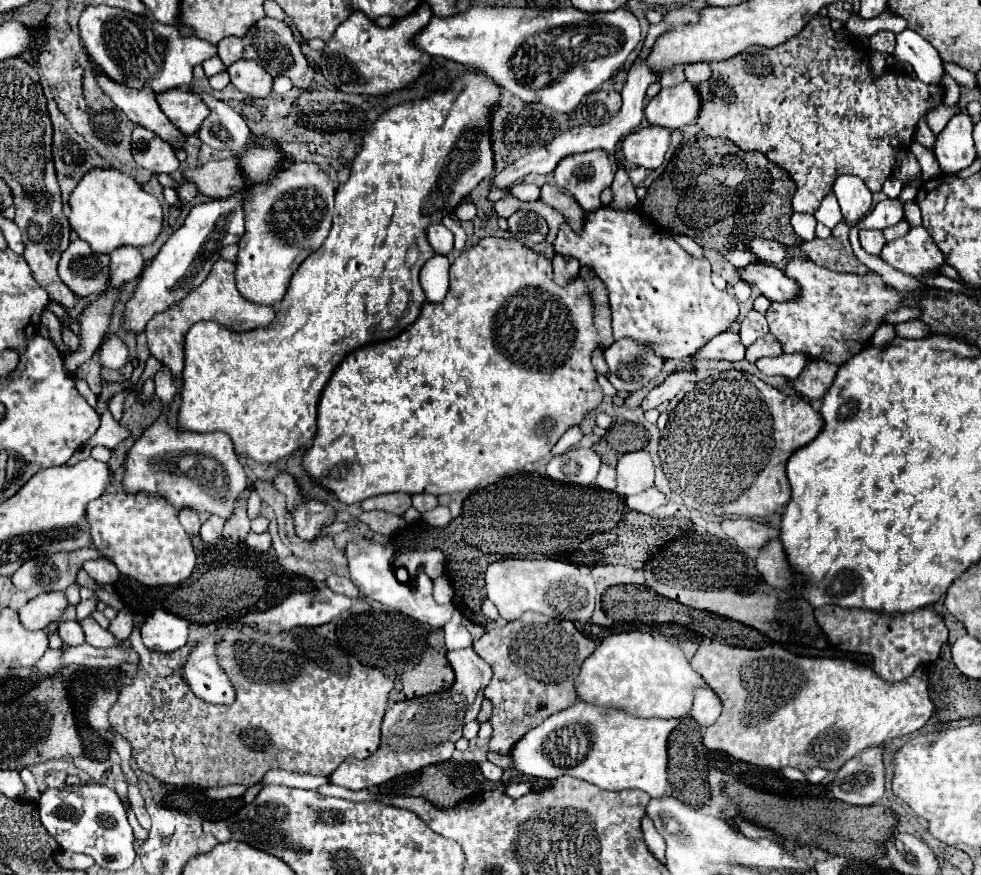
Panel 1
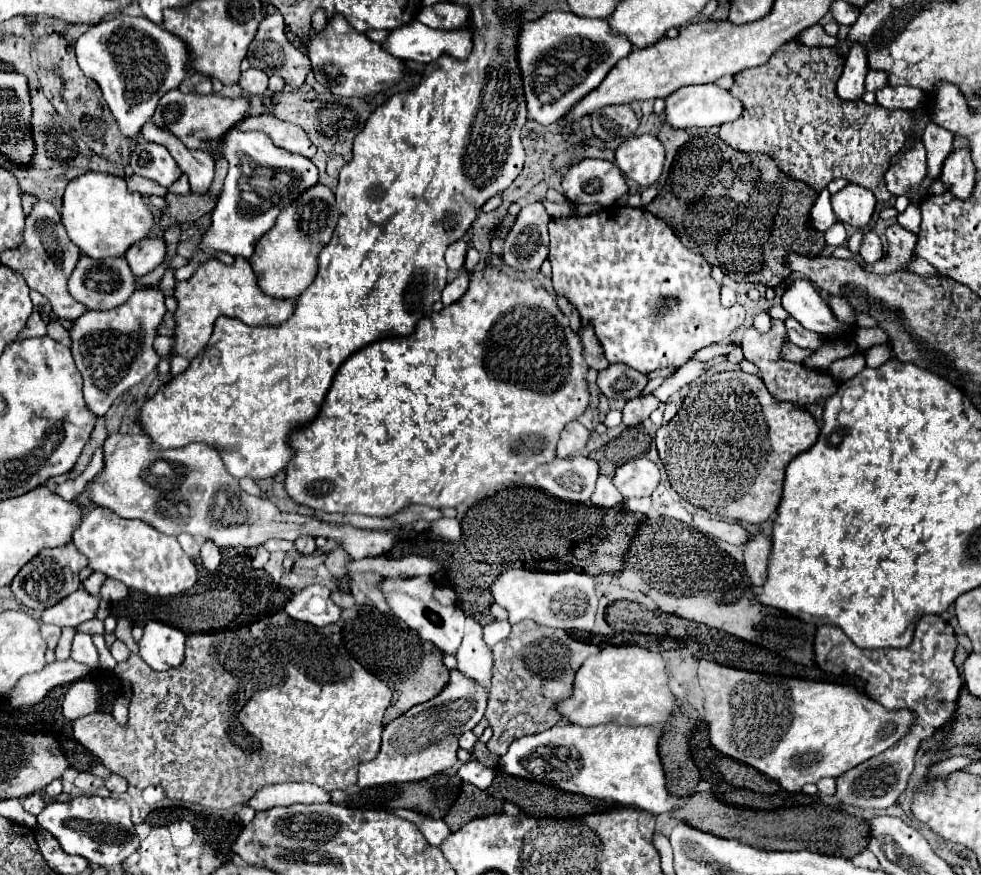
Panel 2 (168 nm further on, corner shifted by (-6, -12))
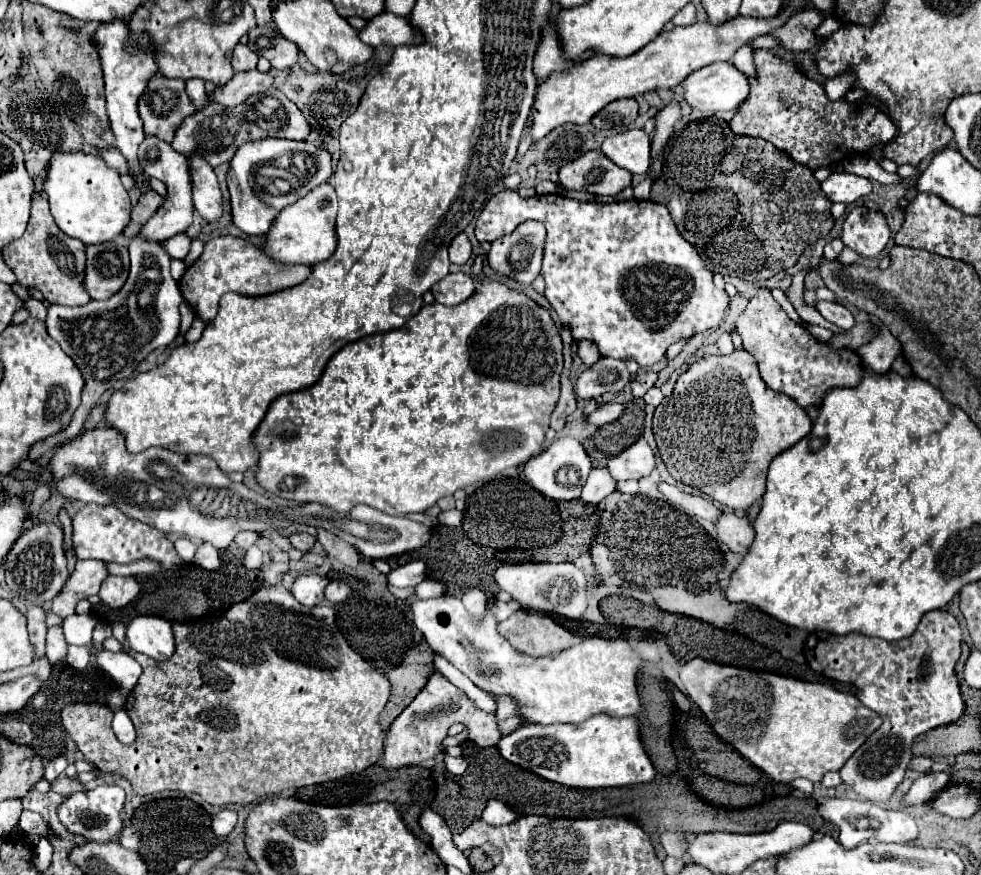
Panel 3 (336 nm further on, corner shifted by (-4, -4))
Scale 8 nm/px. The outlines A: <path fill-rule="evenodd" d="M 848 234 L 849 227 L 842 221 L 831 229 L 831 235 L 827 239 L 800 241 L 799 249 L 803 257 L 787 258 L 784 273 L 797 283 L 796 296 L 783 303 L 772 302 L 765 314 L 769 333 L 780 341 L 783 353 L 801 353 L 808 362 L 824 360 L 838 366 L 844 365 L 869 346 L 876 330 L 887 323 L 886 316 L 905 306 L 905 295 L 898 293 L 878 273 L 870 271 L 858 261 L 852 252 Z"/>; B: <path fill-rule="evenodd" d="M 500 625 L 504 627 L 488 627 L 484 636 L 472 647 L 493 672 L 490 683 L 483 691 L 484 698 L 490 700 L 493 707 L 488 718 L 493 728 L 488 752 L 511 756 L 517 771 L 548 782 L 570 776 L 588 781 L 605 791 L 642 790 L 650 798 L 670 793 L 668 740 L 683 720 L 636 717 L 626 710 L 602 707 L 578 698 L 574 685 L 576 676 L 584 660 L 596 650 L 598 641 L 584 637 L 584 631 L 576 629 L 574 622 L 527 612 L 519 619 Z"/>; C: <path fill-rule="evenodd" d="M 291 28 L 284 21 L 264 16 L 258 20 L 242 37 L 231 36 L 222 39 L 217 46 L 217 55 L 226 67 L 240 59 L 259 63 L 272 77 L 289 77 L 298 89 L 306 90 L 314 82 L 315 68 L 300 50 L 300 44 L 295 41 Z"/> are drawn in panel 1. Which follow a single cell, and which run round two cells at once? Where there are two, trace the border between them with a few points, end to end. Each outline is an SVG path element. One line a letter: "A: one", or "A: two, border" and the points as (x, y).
A: two, border (804, 256), (820, 266), (841, 272), (863, 274), (869, 270)
B: two, border (577, 697), (571, 704), (548, 716), (528, 730), (514, 744), (511, 749), (511, 755)
C: one

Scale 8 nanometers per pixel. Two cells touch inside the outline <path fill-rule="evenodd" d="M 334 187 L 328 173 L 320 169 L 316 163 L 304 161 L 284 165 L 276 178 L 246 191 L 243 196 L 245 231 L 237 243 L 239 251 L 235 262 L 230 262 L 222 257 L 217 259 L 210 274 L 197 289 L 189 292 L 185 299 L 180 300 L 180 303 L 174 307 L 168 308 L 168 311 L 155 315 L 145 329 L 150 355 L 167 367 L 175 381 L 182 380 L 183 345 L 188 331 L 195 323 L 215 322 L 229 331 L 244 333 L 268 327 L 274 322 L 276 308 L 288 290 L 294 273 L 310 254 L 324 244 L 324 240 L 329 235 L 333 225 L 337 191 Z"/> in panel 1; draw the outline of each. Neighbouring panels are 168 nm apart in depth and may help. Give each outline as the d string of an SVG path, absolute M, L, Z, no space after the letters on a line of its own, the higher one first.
M304 161L284 165L276 178L246 191L243 196L245 231L237 243L239 251L235 260L236 289L244 299L256 305L277 308L298 267L324 244L329 235L337 191L334 187L328 173L316 163Z
M221 257L216 260L210 274L197 289L189 292L189 295L180 300L180 303L168 308L168 311L164 313L155 315L151 322L148 322L145 335L150 355L167 367L175 381L180 382L183 377L185 337L195 323L215 322L229 331L244 333L268 327L274 322L275 315L275 308L256 305L240 295L238 289L236 289L235 262L230 262Z

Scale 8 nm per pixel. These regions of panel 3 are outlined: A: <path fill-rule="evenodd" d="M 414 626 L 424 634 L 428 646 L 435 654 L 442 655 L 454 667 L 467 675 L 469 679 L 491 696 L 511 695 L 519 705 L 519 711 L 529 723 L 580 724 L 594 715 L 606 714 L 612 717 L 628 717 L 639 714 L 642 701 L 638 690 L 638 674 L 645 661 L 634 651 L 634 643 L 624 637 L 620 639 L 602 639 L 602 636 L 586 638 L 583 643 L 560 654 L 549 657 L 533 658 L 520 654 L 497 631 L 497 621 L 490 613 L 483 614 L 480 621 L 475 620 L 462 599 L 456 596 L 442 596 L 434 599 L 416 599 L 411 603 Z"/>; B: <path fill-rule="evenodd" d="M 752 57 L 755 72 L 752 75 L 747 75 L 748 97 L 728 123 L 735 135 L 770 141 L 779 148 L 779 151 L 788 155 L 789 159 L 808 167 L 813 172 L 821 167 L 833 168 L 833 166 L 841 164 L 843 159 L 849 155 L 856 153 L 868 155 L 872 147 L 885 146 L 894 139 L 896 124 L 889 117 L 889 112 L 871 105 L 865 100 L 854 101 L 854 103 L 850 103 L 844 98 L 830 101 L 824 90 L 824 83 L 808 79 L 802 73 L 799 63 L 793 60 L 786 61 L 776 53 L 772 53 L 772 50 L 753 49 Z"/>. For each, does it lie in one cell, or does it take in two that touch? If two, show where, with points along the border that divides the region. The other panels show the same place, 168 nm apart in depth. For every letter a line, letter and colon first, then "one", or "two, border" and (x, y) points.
A: one
B: one

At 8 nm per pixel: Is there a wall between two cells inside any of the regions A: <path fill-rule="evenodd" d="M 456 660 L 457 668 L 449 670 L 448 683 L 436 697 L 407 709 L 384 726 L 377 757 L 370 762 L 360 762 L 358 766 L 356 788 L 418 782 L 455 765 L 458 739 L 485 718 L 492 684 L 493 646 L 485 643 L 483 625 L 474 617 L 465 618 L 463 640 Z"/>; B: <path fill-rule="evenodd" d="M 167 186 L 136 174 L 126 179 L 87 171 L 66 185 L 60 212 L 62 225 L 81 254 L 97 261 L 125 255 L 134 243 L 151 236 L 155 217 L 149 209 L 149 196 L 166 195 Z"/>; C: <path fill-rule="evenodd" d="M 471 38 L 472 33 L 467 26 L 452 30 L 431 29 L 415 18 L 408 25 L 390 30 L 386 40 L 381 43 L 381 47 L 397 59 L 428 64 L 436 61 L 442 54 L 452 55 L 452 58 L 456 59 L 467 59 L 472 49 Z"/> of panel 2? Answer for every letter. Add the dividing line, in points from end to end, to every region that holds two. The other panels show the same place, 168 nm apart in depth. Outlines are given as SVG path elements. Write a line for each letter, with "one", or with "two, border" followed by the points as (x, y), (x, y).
A: two, border (457, 667), (466, 677), (473, 679), (488, 690)
B: two, border (125, 179), (126, 186), (130, 190), (141, 194), (147, 199)
C: one

